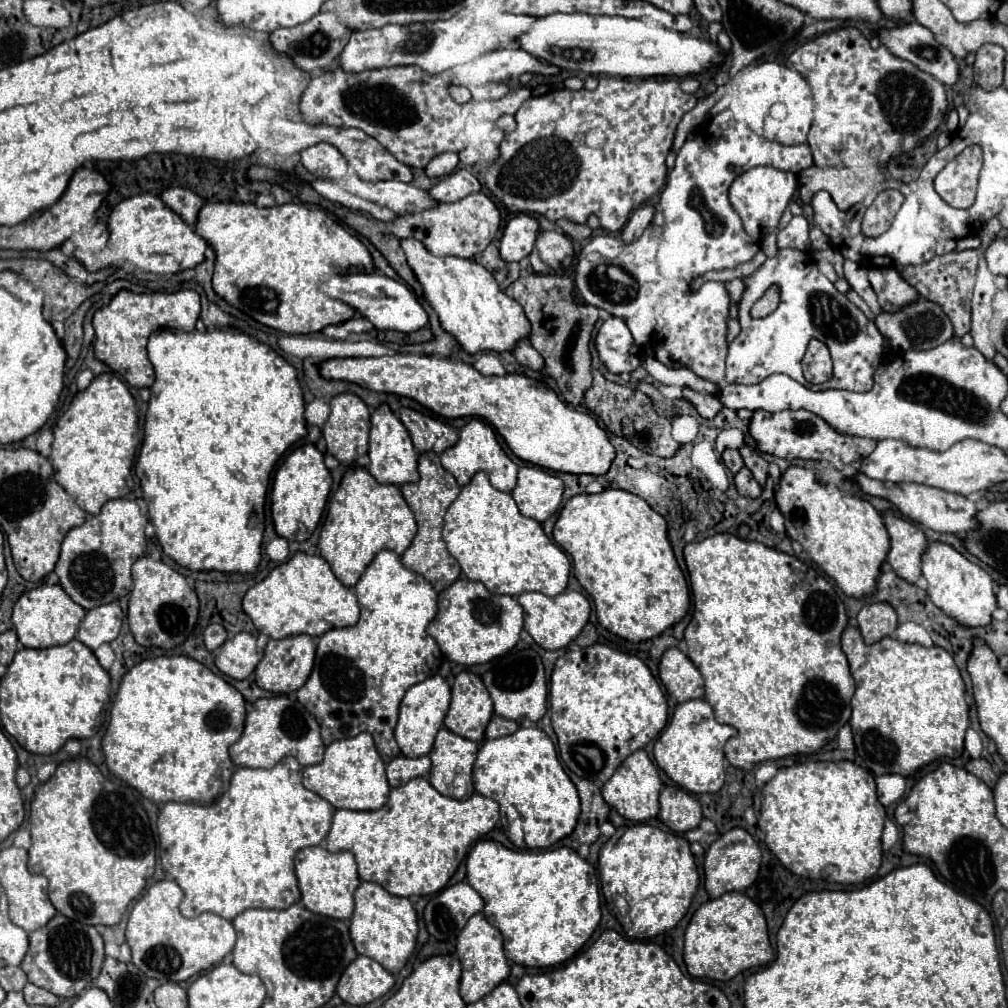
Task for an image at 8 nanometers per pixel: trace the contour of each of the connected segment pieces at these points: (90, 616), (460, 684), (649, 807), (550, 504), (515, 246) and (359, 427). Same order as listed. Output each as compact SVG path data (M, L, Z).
M102 604L86 612L84 620L80 622L78 640L86 644L90 650L100 648L102 644L112 642L122 628L122 610L118 604Z
M460 672L451 686L450 710L444 726L454 734L480 742L492 718L492 698L482 679L472 672Z
M636 750L634 754L630 754L614 772L614 776L604 784L602 788L602 796L604 800L616 808L624 818L634 820L634 822L644 822L654 818L660 812L660 804L658 804L658 794L660 794L662 782L658 776L656 766L652 764L652 760L648 758L648 754L644 750Z
M524 466L519 469L512 498L524 516L544 522L560 508L562 490L564 484L560 478L536 466Z
M518 214L514 216L500 238L500 256L506 262L520 262L522 258L526 258L532 248L534 248L534 240L540 234L540 224L534 216L530 214Z
M350 392L338 394L330 400L332 414L324 424L326 452L342 464L354 462L360 454L368 452L370 412L368 406Z

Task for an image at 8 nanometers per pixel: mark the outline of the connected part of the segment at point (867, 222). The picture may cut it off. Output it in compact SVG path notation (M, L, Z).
M884 190L878 194L863 216L862 233L872 238L884 234L890 228L902 200L904 196L898 190Z

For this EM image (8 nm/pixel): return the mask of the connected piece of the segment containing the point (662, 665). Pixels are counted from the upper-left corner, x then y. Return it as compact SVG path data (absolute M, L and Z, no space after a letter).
M668 648L658 666L658 677L672 698L686 702L704 698L704 680L692 660L678 648Z

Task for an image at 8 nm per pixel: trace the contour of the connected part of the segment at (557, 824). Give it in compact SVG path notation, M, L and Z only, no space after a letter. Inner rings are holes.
M538 726L486 740L472 770L474 788L500 804L501 829L520 850L542 850L570 836L580 815L580 798L564 772L552 740Z

